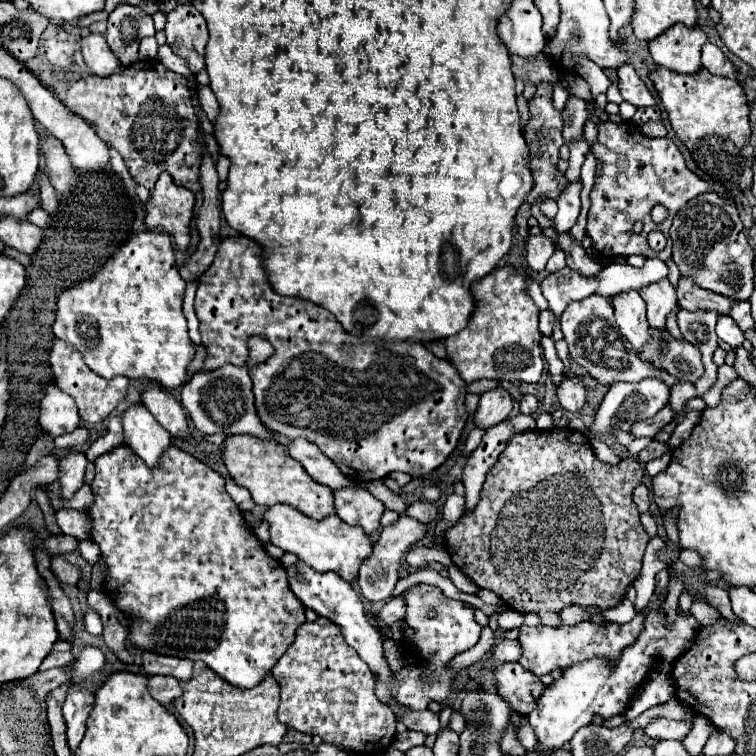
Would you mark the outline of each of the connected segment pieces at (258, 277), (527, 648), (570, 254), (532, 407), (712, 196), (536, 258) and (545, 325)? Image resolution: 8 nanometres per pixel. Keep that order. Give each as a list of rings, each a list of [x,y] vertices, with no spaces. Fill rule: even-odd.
[[[231,236],[221,240],[217,256],[211,268],[199,278],[195,296],[195,312],[199,318],[199,332],[207,346],[207,368],[219,368],[221,364],[243,366],[249,360],[247,340],[261,336],[275,348],[267,362],[249,368],[253,378],[255,406],[263,424],[287,438],[307,438],[329,456],[349,480],[371,482],[389,476],[391,472],[407,472],[411,476],[423,476],[445,462],[455,450],[461,430],[465,426],[465,382],[449,360],[427,354],[429,358],[429,386],[427,370],[417,368],[417,362],[409,354],[395,354],[377,344],[365,344],[359,336],[343,332],[331,312],[323,306],[307,302],[303,298],[281,296],[271,288],[265,272],[263,246],[247,236]]]
[[[637,614],[627,624],[595,624],[593,620],[583,620],[573,626],[561,622],[559,628],[521,626],[519,642],[523,646],[523,656],[519,658],[519,664],[537,676],[549,674],[553,670],[567,670],[571,664],[591,660],[593,656],[607,660],[607,664],[617,664],[619,656],[623,654],[623,648],[629,648],[639,638],[639,632],[643,632],[643,614]]]
[[[561,234],[559,240],[557,240],[559,248],[565,250],[567,254],[567,266],[573,268],[575,272],[583,274],[583,276],[595,276],[595,272],[599,272],[599,268],[603,268],[599,262],[595,262],[593,258],[589,258],[583,250],[581,244],[575,244],[571,240],[569,234]]]
[[[523,394],[519,400],[519,410],[521,410],[521,414],[535,414],[537,398],[533,394]]]
[[[705,192],[687,202],[675,214],[669,236],[673,240],[673,262],[679,266],[681,276],[691,276],[701,288],[733,300],[751,296],[755,250],[743,232],[735,206],[727,204],[719,194]]]
[[[529,236],[527,238],[527,262],[535,272],[545,270],[547,260],[553,254],[553,242],[549,236]]]
[[[541,310],[539,312],[539,330],[541,330],[541,334],[551,334],[551,330],[553,330],[553,326],[555,326],[555,320],[557,320],[557,316],[553,314],[553,312],[549,312],[549,310]]]

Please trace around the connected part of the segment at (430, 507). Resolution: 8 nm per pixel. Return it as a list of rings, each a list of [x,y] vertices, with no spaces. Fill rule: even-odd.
[[[413,502],[411,506],[407,506],[405,510],[407,516],[423,522],[423,524],[429,524],[435,516],[437,516],[437,504],[431,504],[431,502]]]

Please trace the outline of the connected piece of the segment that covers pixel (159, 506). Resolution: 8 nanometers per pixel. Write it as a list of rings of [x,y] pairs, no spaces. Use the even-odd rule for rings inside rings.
[[[127,446],[115,448],[115,450],[99,456],[95,460],[95,468],[97,468],[97,474],[91,484],[95,502],[89,508],[89,514],[93,518],[91,538],[99,544],[101,558],[109,566],[109,578],[105,582],[107,596],[123,614],[131,616],[131,620],[133,620],[133,630],[131,630],[129,640],[133,644],[141,646],[143,650],[151,650],[151,652],[159,652],[159,654],[167,654],[167,656],[189,658],[189,660],[201,660],[215,674],[219,674],[225,682],[229,682],[237,688],[257,686],[271,672],[273,664],[285,654],[289,644],[295,640],[297,626],[305,622],[305,608],[303,608],[303,604],[299,604],[299,600],[295,600],[295,594],[291,592],[291,588],[287,584],[287,572],[285,572],[283,564],[279,560],[273,560],[265,552],[263,544],[255,538],[253,530],[243,522],[241,510],[225,492],[223,476],[213,472],[209,466],[205,466],[203,462],[199,462],[197,458],[193,458],[191,454],[187,454],[175,446],[171,446],[163,452],[157,468],[147,468],[143,464],[143,460],[139,460],[139,456],[135,456],[135,452],[131,452],[131,448],[127,448]]]

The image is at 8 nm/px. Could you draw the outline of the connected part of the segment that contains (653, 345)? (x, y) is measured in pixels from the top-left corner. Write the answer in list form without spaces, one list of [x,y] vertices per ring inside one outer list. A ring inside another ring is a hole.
[[[651,330],[651,340],[649,346],[645,350],[639,352],[641,360],[651,362],[657,368],[667,370],[669,374],[677,376],[677,380],[681,382],[697,382],[703,376],[703,362],[701,362],[701,352],[699,348],[695,348],[693,344],[689,344],[687,340],[675,340],[671,338],[667,332],[667,354],[661,356],[661,336],[655,334],[655,330]]]

